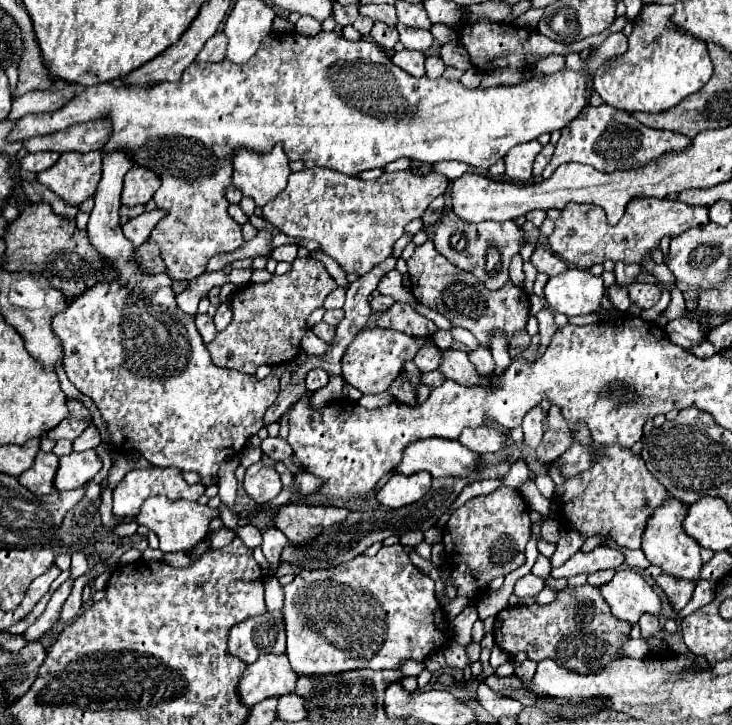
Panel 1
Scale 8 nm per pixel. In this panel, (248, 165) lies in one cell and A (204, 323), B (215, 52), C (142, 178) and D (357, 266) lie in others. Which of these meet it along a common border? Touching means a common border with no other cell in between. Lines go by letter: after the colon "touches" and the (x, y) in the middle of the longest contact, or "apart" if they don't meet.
A: apart
B: apart
C: apart
D: touches (280, 192)

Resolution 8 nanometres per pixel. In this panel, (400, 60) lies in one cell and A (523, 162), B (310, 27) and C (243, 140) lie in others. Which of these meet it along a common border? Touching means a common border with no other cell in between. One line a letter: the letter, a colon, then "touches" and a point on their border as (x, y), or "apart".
A: apart
B: apart
C: touches (404, 70)

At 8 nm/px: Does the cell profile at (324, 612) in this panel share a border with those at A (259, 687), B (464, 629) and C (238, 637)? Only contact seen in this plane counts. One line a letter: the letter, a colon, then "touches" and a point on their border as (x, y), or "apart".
A: touches (290, 665)
B: touches (450, 630)
C: touches (284, 631)

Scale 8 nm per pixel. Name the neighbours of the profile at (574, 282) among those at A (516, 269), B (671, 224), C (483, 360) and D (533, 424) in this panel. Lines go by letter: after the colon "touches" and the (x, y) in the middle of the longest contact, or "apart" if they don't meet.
A: apart
B: touches (578, 267)
C: apart
D: apart

